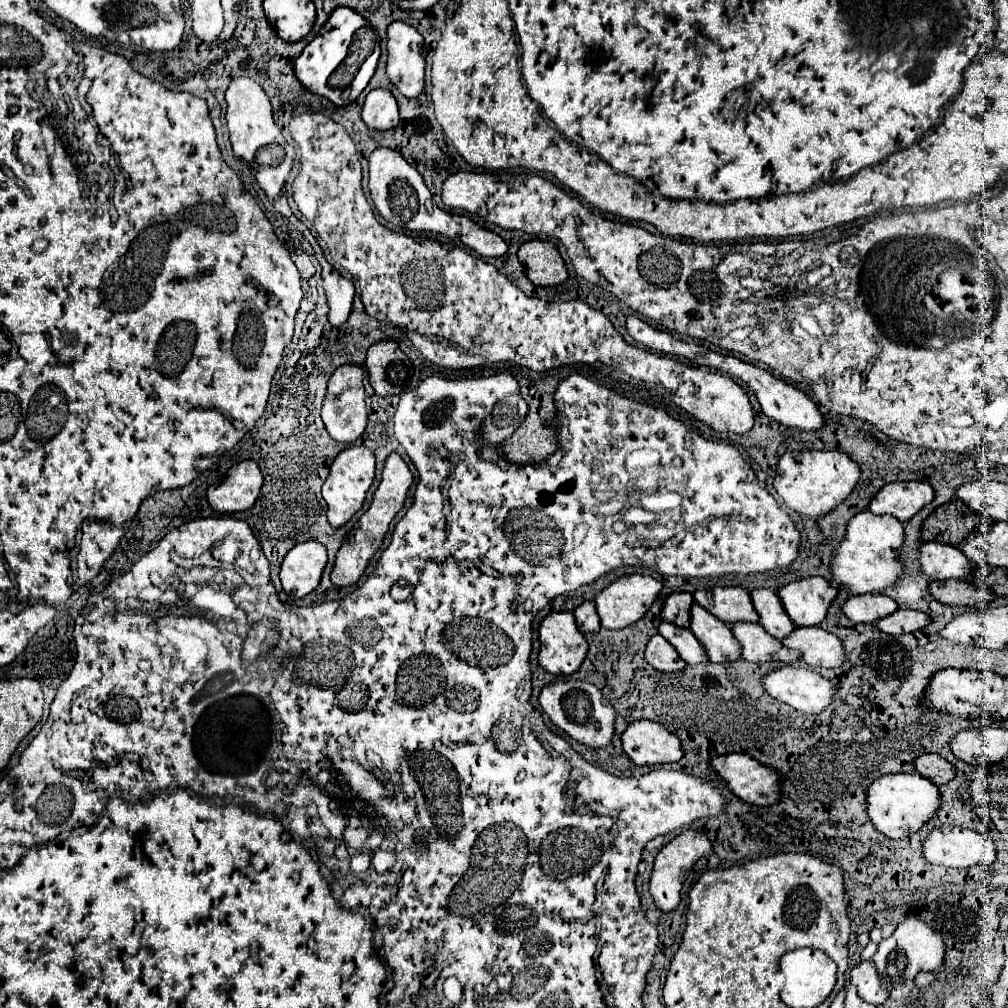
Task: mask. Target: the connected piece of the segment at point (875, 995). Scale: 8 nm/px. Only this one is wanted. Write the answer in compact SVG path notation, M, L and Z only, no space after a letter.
M863 961L857 967L853 967L849 979L857 985L857 993L861 999L875 1005L881 1005L887 999L887 991L881 987L875 965L871 961Z

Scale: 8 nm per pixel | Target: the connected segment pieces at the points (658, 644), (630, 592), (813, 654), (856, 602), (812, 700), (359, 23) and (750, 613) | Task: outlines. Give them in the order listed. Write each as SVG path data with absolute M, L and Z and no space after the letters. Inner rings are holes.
M659 633L653 635L647 643L647 649L645 649L645 661L649 665L653 665L655 669L659 671L665 671L665 673L671 673L671 671L681 671L685 669L685 661L679 657L679 653L675 651L675 647L665 641Z
M639 573L613 581L595 597L601 625L623 629L637 623L651 609L661 587L657 579Z
M799 627L789 637L783 639L783 645L803 653L803 661L811 667L841 667L845 659L843 643L833 633L821 627Z
M867 593L855 595L843 603L843 613L855 623L875 623L899 609L899 605L881 593Z
M785 665L767 673L763 683L773 699L787 703L807 715L825 711L837 693L829 679L811 669L793 665Z
M337 7L317 37L303 49L295 63L295 75L301 85L321 97L327 97L335 105L347 105L355 101L367 87L379 61L379 37L371 23L349 7Z
M715 587L715 589L703 589L697 591L695 603L699 603L703 609L713 613L717 619L721 619L727 625L733 625L737 621L759 621L759 615L753 609L751 595L743 587Z

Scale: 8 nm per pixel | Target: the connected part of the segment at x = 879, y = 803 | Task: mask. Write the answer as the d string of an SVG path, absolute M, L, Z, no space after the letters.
M919 773L883 775L867 789L867 813L875 823L875 827L891 839L903 839L919 831L929 819L935 817L939 805L941 805L939 787Z

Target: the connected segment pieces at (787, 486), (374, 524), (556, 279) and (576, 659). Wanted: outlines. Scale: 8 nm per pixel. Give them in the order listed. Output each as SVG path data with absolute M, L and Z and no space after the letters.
M793 451L779 459L773 487L789 509L803 517L821 517L847 499L859 477L859 465L841 451Z
M391 453L387 459L385 459L385 465L383 465L383 479L373 495L373 503L371 507L361 515L361 519L357 521L357 525L353 527L353 531L347 535L347 539L343 541L341 549L337 551L337 559L335 559L335 565L333 565L333 571L331 571L331 581L339 587L349 587L353 583L359 581L359 577L363 575L365 567L369 565L369 559L373 557L373 553L376 553L383 542L385 533L389 531L389 523L391 519L395 517L397 511L403 509L403 501L407 497L407 491L413 483L413 475L407 467L407 463L397 455L397 453Z
M533 239L533 241L527 241L519 247L517 251L519 255L519 263L525 267L525 273L529 277L529 281L533 285L541 285L541 287L547 287L547 285L559 285L567 279L567 267L565 267L565 261L561 259L557 247L551 243L551 241L541 241L541 239Z
M571 611L549 613L539 627L539 641L539 663L553 675L575 673L589 647Z

